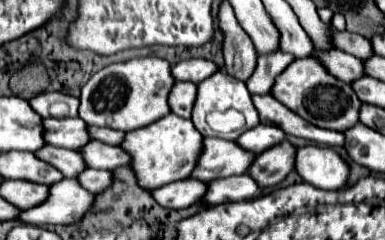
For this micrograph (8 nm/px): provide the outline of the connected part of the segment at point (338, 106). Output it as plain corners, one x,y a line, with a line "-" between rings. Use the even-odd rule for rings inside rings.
315,56
293,60
289,64
289,68
277,78
271,94
287,108
301,114
301,118
315,122
315,126
341,130
341,132
353,128
359,122
359,110
363,106
363,102
355,94
353,86
345,84
339,78
335,78
333,74
329,74
329,70

